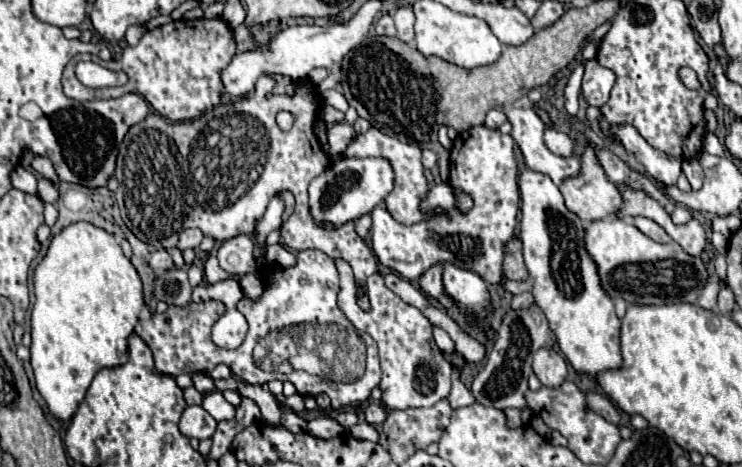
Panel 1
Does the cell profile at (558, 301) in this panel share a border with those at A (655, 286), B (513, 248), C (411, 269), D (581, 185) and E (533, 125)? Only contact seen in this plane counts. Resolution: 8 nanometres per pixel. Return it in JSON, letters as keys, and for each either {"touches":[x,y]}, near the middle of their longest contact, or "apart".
{"A":{"touches":[594,264]},"B":{"touches":[523,261]},"C":{"touches":[520,199]},"D":{"touches":[568,207]},"E":{"touches":[542,173]}}

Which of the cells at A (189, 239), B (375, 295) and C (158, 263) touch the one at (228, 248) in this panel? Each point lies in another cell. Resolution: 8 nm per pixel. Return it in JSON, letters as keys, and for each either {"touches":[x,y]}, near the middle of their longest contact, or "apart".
{"A":"apart","B":"apart","C":"apart"}

